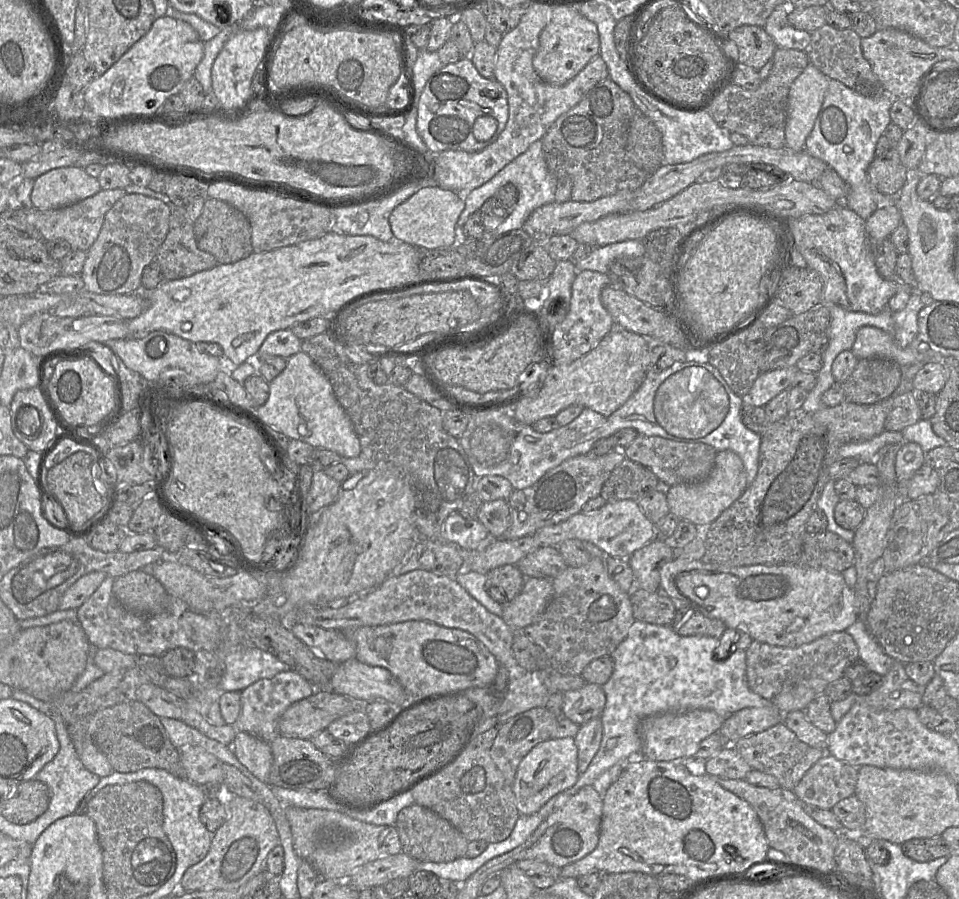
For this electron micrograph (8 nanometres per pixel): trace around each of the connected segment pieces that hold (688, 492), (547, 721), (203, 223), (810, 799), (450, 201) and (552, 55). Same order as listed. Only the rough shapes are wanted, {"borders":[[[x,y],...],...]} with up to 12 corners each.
{"borders":[[[731,450],[705,480],[664,489],[669,512],[708,527],[743,494]],[[545,706],[499,726],[490,755],[513,785],[520,761],[553,739],[557,716]],[[206,198],[193,228],[218,264],[254,253],[248,220]],[[825,753],[792,792],[831,810],[854,796],[858,768]],[[429,185],[396,206],[396,239],[419,250],[457,243],[464,194]],[[552,7],[533,67],[562,86],[599,55],[596,24]]]}

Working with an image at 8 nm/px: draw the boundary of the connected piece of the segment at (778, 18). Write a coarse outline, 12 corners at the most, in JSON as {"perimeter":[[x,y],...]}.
{"perimeter":[[787,1],[777,6],[764,29],[777,48],[805,51],[811,33],[788,20]]}

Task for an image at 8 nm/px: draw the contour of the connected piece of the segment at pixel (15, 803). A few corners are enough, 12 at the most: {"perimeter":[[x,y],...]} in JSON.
{"perimeter":[[36,779],[21,782],[1,815],[24,825],[48,808],[50,790]]}

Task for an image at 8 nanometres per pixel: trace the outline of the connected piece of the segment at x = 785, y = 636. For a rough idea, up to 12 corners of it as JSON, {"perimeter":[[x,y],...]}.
{"perimeter":[[673,558],[660,590],[796,648],[859,620],[842,573]]}

